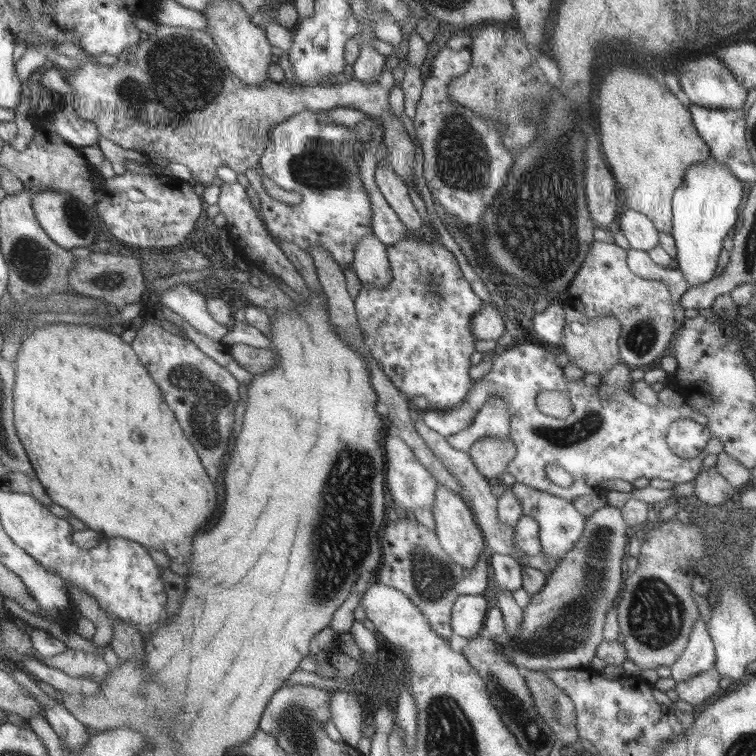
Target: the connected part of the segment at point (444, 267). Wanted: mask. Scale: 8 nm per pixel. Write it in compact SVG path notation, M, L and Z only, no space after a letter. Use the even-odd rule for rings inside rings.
M408 230L403 240L390 244L386 251L392 268L391 282L386 287L361 284L362 288L354 299L363 342L386 376L407 398L415 400L418 396L424 396L430 402L427 409L452 410L467 398L476 381L469 374L472 367L470 357L476 351L476 336L470 331L470 320L482 310L484 304L472 292L470 282L464 280L454 254L440 242L420 240L416 232Z

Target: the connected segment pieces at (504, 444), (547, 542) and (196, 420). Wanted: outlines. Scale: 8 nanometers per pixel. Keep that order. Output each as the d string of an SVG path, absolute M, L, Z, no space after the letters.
M482 436L469 448L469 452L479 470L488 480L508 471L512 459L518 454L518 446L510 438Z
M516 482L510 486L510 489L514 491L516 499L522 504L522 516L532 517L538 521L541 551L550 557L556 557L556 562L560 562L564 558L564 554L572 550L576 542L582 538L587 518L576 510L574 503L560 499L556 495L536 490L530 485Z
M146 324L137 328L131 348L151 372L184 434L194 444L202 464L208 464L208 474L212 480L216 480L218 472L222 470L220 460L228 452L228 440L234 426L234 408L240 398L240 384L236 382L236 377L212 357L208 358L198 346L194 346L190 337L184 340L160 326Z

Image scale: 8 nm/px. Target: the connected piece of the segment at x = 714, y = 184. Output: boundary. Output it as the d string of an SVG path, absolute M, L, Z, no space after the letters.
M710 158L706 160L704 164L692 164L692 166L688 168L686 178L683 180L683 183L680 184L678 190L675 191L674 198L672 199L671 208L674 210L674 227L670 234L674 237L674 241L676 241L676 250L678 251L675 268L682 272L685 282L689 285L689 288L701 286L715 277L714 270L718 268L718 256L720 256L720 252L722 252L722 242L724 242L724 238L728 236L730 228L736 224L736 212L738 212L740 202L742 202L742 186L740 186L740 182L738 182L738 177L735 176L735 173L728 168L728 164L720 164L718 160Z

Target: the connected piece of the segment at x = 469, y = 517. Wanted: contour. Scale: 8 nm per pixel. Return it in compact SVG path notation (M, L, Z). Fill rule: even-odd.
M439 484L439 487L436 488L436 501L433 505L432 514L436 525L435 533L439 537L442 547L451 554L456 564L463 565L464 568L474 568L486 544L482 530L466 500Z

